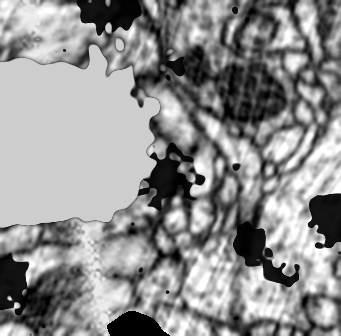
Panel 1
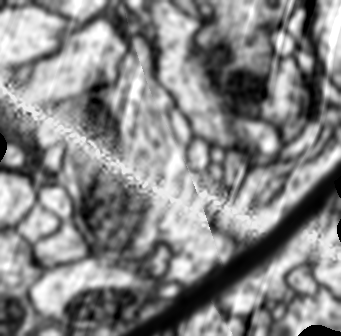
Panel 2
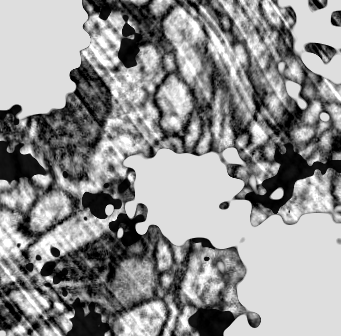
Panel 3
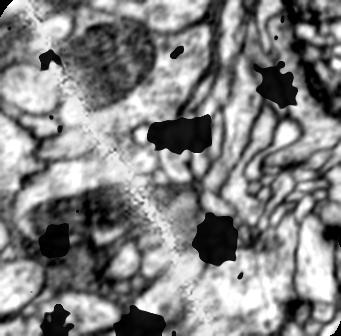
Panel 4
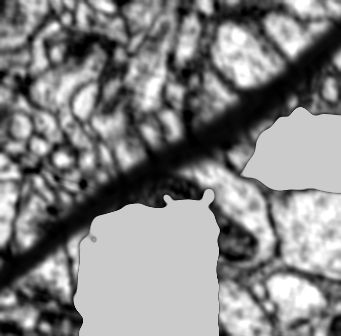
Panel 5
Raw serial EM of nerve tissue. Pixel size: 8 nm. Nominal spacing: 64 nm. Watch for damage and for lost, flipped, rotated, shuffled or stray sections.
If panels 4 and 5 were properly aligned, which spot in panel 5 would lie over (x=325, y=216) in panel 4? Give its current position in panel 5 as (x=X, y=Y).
(x=0, y=172)

